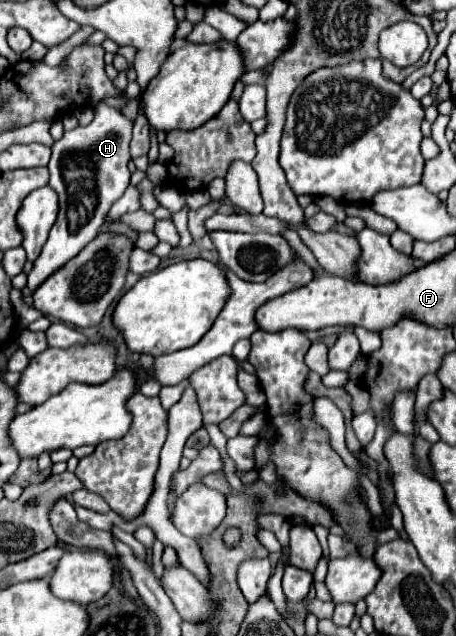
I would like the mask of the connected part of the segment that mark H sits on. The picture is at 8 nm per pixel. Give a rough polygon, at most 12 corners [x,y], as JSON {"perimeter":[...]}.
{"perimeter":[[105,103],[51,145],[59,217],[35,291],[75,257],[129,187],[133,123]]}

